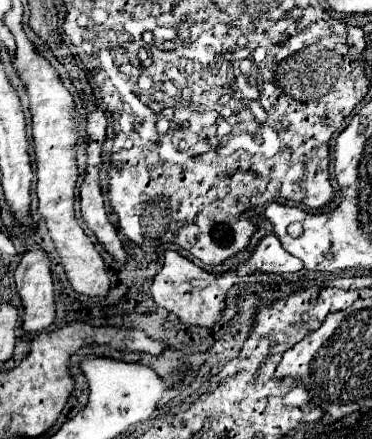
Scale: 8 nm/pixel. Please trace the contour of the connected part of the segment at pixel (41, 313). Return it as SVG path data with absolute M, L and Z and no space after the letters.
M37 245L27 247L15 283L23 305L23 331L41 333L55 321L55 301L49 259Z

